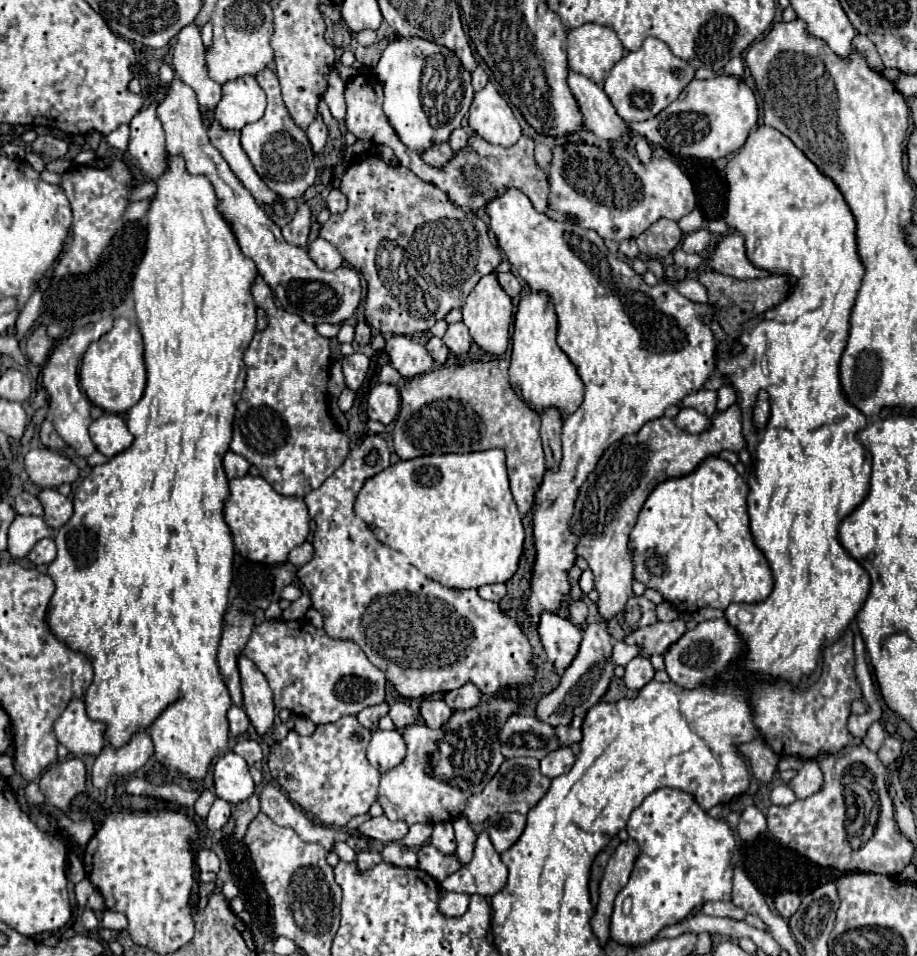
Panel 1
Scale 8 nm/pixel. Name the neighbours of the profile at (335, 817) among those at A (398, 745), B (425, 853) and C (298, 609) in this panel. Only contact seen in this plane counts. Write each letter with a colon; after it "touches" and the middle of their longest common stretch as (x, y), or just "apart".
A: touches (368, 759)
B: apart
C: apart

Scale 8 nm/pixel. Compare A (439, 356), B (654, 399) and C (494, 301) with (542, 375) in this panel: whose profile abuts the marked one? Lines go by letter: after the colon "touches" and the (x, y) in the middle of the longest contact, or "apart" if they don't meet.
A: apart
B: touches (561, 348)
C: touches (512, 324)

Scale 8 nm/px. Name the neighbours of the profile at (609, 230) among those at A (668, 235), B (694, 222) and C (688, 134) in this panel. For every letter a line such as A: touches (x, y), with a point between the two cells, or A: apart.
A: touches (656, 221)
B: touches (686, 214)
C: touches (667, 154)

